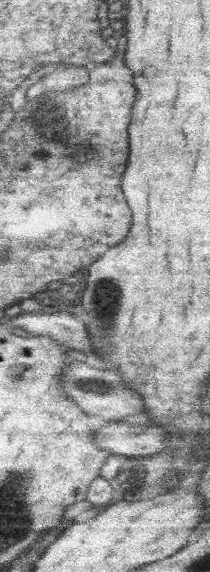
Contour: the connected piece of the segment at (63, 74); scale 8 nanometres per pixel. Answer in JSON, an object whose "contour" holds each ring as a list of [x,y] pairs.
{"contour":[[[68,67],[58,68],[50,73],[46,78],[40,80],[40,88],[38,84],[34,84],[22,94],[22,98],[26,101],[30,99],[41,98],[46,92],[64,92],[70,88],[86,85],[90,81],[90,71],[84,67]]]}

